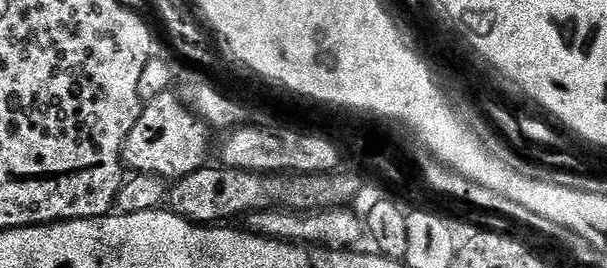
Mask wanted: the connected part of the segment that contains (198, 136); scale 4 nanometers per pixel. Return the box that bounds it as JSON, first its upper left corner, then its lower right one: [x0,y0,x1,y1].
[124,91,210,179]

